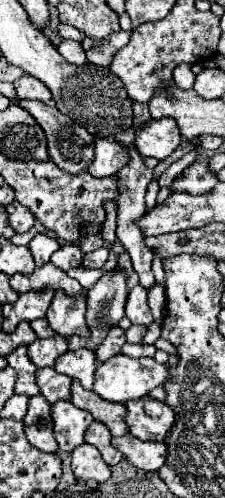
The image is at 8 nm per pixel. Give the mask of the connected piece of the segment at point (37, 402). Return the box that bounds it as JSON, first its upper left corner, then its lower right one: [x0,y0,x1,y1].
[24,395,56,453]

